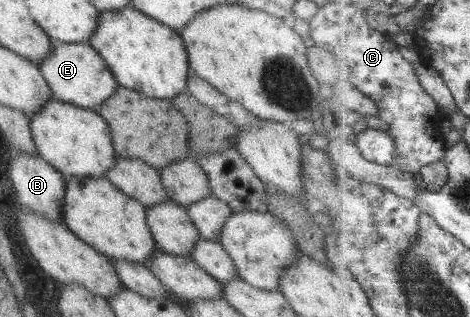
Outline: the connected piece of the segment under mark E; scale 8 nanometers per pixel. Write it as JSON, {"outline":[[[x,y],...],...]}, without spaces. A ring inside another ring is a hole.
{"outline":[[[54,42],[52,54],[38,62],[38,69],[46,81],[53,98],[82,108],[96,111],[110,98],[119,84],[106,66],[104,59],[88,43]]]}

